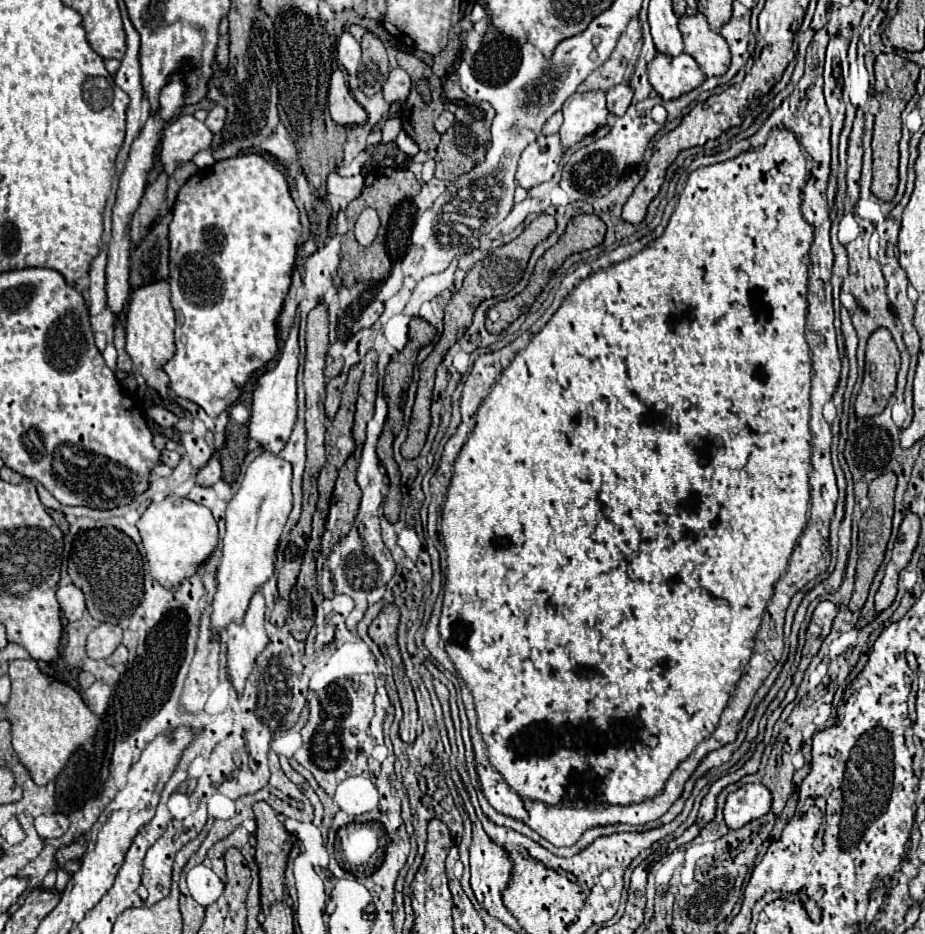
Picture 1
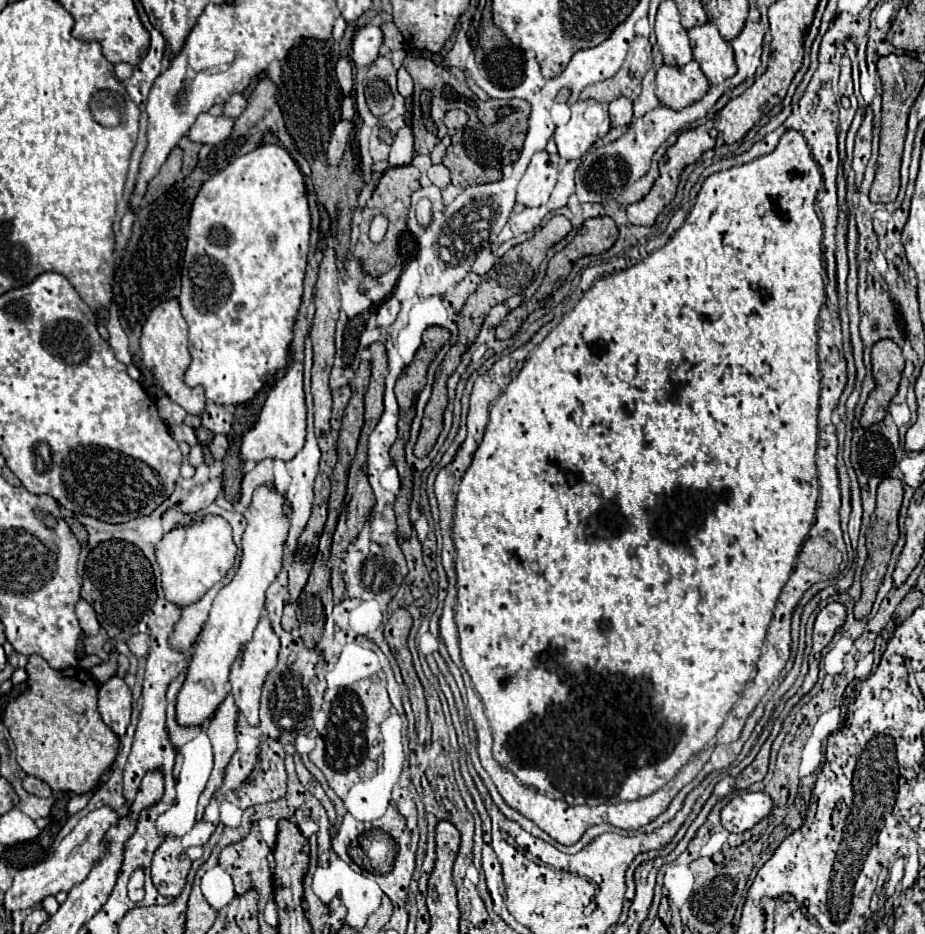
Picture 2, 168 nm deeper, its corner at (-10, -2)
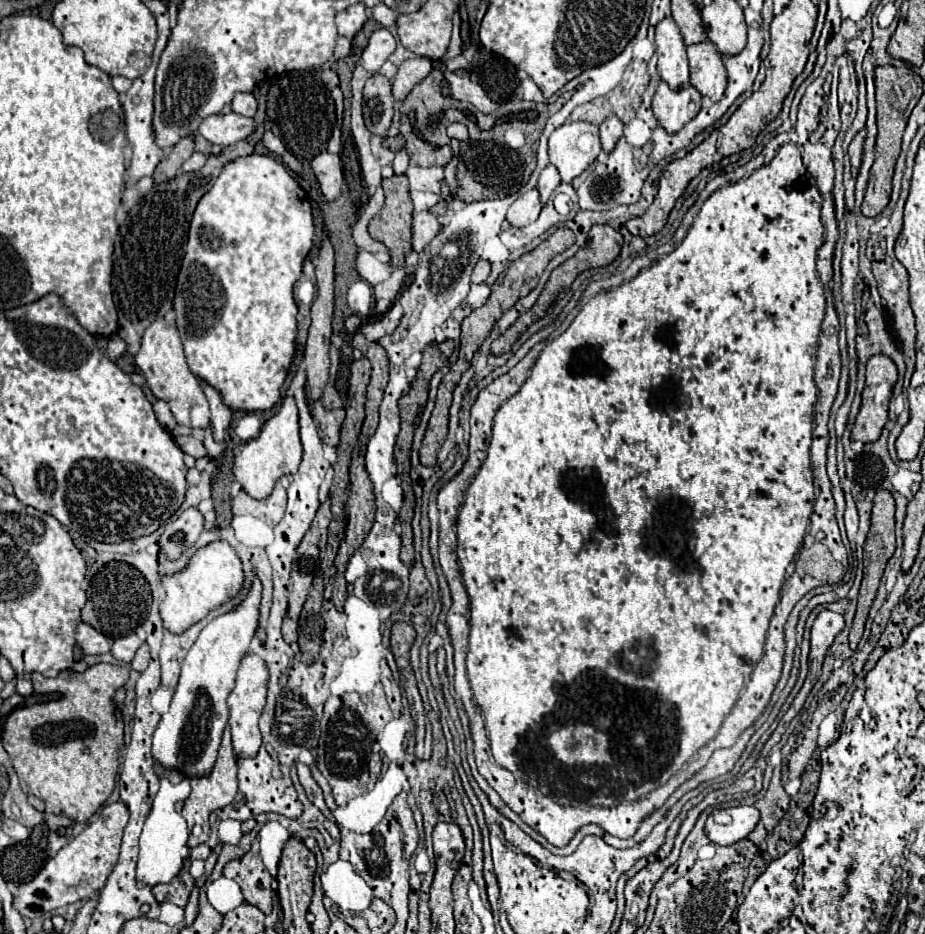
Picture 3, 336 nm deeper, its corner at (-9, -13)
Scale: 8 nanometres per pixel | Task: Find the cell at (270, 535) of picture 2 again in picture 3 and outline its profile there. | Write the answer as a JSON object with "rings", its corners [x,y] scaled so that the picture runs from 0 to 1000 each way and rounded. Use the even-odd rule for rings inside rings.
{"rings":[[[275,618],[275,628],[264,646],[255,654],[249,654],[227,665],[218,673],[212,688],[205,693],[197,710],[197,721],[188,738],[186,755],[182,763],[175,766],[164,789],[164,808],[177,823],[190,823],[203,834],[227,830],[227,821],[231,821],[236,810],[240,783],[246,774],[244,748],[253,738],[255,718],[262,703],[268,699],[279,669],[281,631],[283,624],[279,622],[279,618]]]}

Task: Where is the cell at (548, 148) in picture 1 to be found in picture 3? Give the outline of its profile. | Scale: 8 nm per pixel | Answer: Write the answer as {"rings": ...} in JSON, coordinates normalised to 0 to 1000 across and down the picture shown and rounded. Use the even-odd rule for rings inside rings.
{"rings":[[[575,202],[571,207],[566,207],[564,211],[560,211],[549,228],[547,228],[547,237],[554,241],[554,243],[569,243],[571,239],[579,237],[582,230],[584,230],[584,209],[582,209],[582,202]]]}

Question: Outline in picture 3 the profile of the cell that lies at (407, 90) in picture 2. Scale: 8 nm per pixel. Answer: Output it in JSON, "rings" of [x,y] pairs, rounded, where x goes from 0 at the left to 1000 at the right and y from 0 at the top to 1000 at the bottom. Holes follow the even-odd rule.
{"rings":[[[448,61],[448,63],[437,65],[432,70],[428,82],[424,85],[424,102],[430,108],[439,106],[439,102],[448,95],[448,91],[452,91],[465,76],[467,76],[467,65],[465,63]]]}

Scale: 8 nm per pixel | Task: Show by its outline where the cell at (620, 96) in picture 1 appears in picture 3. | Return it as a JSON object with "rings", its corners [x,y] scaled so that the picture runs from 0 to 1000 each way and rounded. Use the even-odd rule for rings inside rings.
{"rings":[[[657,125],[651,134],[649,134],[649,153],[653,164],[659,164],[666,157],[666,151],[672,147],[672,138],[675,134],[670,132],[668,125]]]}

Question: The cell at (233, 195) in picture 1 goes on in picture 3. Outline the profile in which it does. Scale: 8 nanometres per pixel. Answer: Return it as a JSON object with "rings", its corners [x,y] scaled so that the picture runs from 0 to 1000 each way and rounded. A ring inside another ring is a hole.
{"rings":[[[268,166],[268,168],[257,168],[249,175],[244,175],[244,179],[240,179],[234,196],[229,198],[229,202],[214,215],[208,239],[205,239],[205,247],[203,247],[203,264],[201,264],[201,273],[192,292],[192,303],[190,303],[190,316],[188,316],[188,335],[190,335],[190,348],[192,348],[192,357],[197,361],[197,369],[201,376],[201,384],[205,391],[205,397],[221,406],[223,410],[227,410],[234,419],[238,419],[242,431],[246,436],[251,436],[253,440],[288,440],[294,438],[298,434],[298,429],[303,427],[303,414],[309,406],[311,393],[318,384],[320,378],[320,324],[316,318],[316,307],[322,301],[324,292],[326,292],[326,282],[337,264],[337,254],[339,254],[339,237],[337,237],[337,224],[333,217],[331,207],[326,204],[326,200],[320,196],[320,192],[314,187],[314,183],[301,175],[298,170],[290,168],[290,166]]]}

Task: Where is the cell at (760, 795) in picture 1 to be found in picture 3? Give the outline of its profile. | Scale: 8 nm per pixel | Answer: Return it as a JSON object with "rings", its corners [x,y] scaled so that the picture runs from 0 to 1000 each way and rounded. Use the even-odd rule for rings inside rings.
{"rings":[[[813,862],[778,864],[765,873],[761,890],[772,905],[791,905],[804,898],[819,883],[819,877],[822,870]]]}

